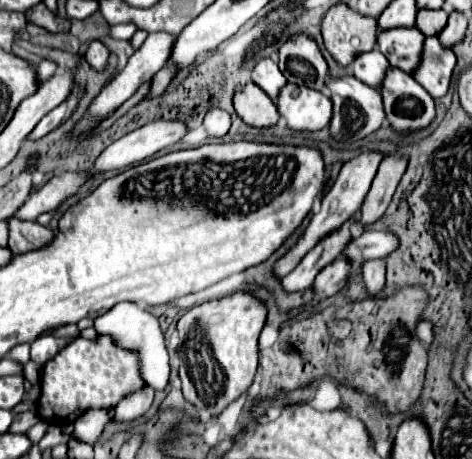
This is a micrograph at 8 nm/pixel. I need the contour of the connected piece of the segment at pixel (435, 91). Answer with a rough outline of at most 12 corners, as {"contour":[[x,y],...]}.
{"contour":[[427,36],[413,78],[433,98],[449,88],[455,54]]}

